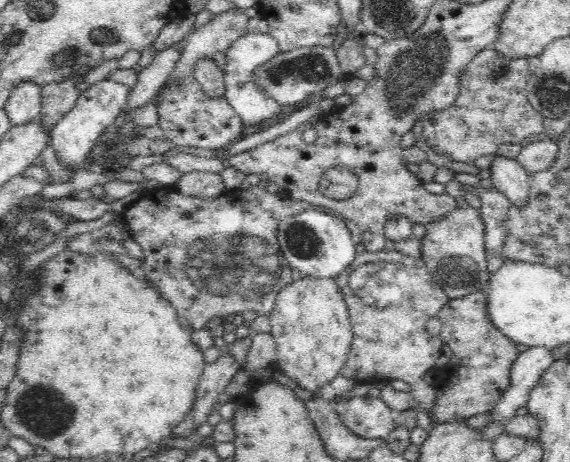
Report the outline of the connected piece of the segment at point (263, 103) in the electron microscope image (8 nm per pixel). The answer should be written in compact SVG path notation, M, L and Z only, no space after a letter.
M248 33L242 37L234 46L226 53L227 67L225 69L226 93L225 99L234 109L245 125L259 124L269 117L280 112L280 106L263 93L249 81L250 72L262 63L270 60L279 51L278 43L271 37L269 33L258 33L257 35Z

